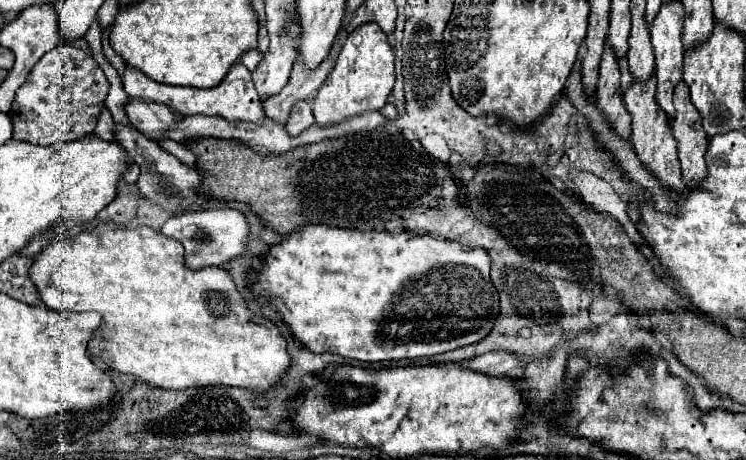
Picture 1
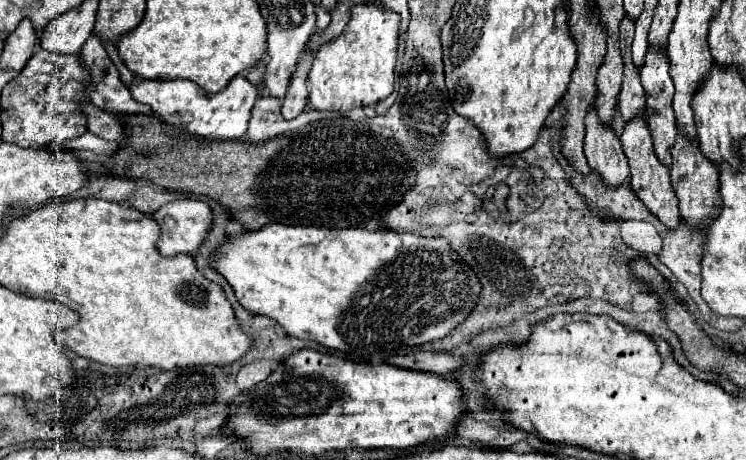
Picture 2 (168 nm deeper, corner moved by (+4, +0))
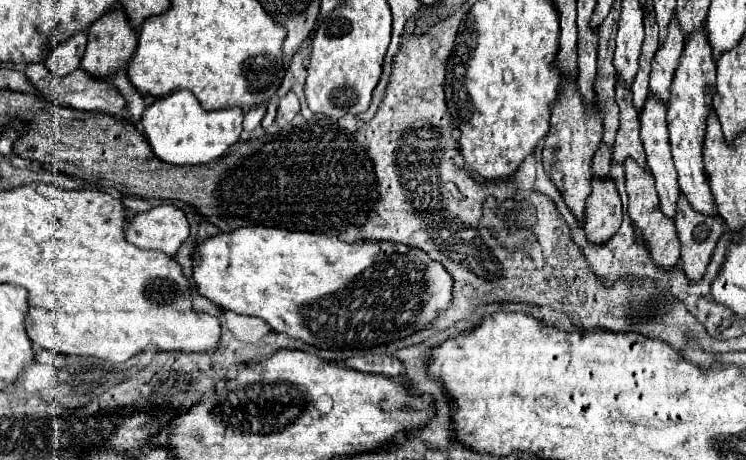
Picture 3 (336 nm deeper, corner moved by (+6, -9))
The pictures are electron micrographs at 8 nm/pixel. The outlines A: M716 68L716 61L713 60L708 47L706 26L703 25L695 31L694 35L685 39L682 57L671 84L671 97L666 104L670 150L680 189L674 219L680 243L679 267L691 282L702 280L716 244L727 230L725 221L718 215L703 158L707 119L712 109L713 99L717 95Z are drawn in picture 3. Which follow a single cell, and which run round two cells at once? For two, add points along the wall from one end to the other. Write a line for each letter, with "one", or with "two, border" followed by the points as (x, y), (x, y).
A: two, border (680, 193), (684, 195), (688, 203), (696, 211), (707, 215), (718, 215)

